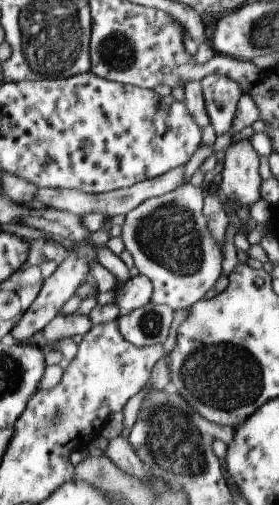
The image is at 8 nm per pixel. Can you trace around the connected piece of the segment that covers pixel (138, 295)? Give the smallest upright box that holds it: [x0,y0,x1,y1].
[114,274,150,316]

